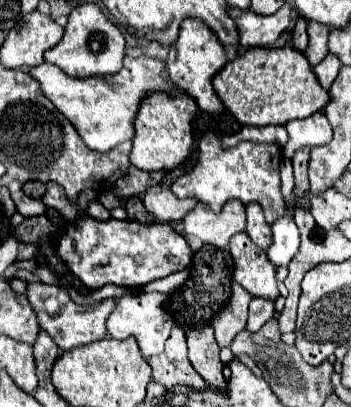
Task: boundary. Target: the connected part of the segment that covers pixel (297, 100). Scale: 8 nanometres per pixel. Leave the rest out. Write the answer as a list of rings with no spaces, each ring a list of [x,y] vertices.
[[[286,46],[286,48],[248,48],[236,60],[228,62],[220,74],[216,74],[214,90],[220,96],[220,100],[224,102],[224,106],[236,116],[236,120],[240,120],[240,124],[246,124],[246,126],[270,126],[270,124],[284,126],[290,120],[308,118],[310,114],[322,110],[326,106],[326,102],[330,100],[328,90],[324,90],[318,84],[306,56],[290,46]]]

